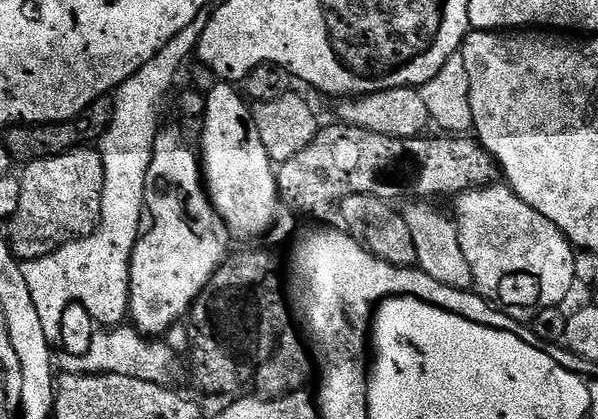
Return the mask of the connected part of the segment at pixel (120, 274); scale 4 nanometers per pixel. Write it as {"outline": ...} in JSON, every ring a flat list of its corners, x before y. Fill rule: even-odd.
{"outline":[[184,33,174,35,150,63,146,63,130,79,126,79,114,91,114,115,110,119,110,127,99,138,98,148,100,158,104,164,104,186,102,187,102,207,100,219,96,222,96,229,88,237,81,237,78,241,71,241,60,249,54,250,37,261,23,262,26,283,30,286,30,299,34,299,34,307,42,318,42,331,46,331,48,340,56,343,60,339,60,324,63,319,63,311,69,304,76,302,89,312,93,321,100,327,123,326,128,311,128,275,130,273,130,259,136,246,136,238,142,233,142,218,145,216,144,208,144,184,146,183,146,171,150,167,150,159,154,151,156,134,161,132,160,104,164,96,172,89,184,60,190,58,196,52,196,41,184,41]]}

